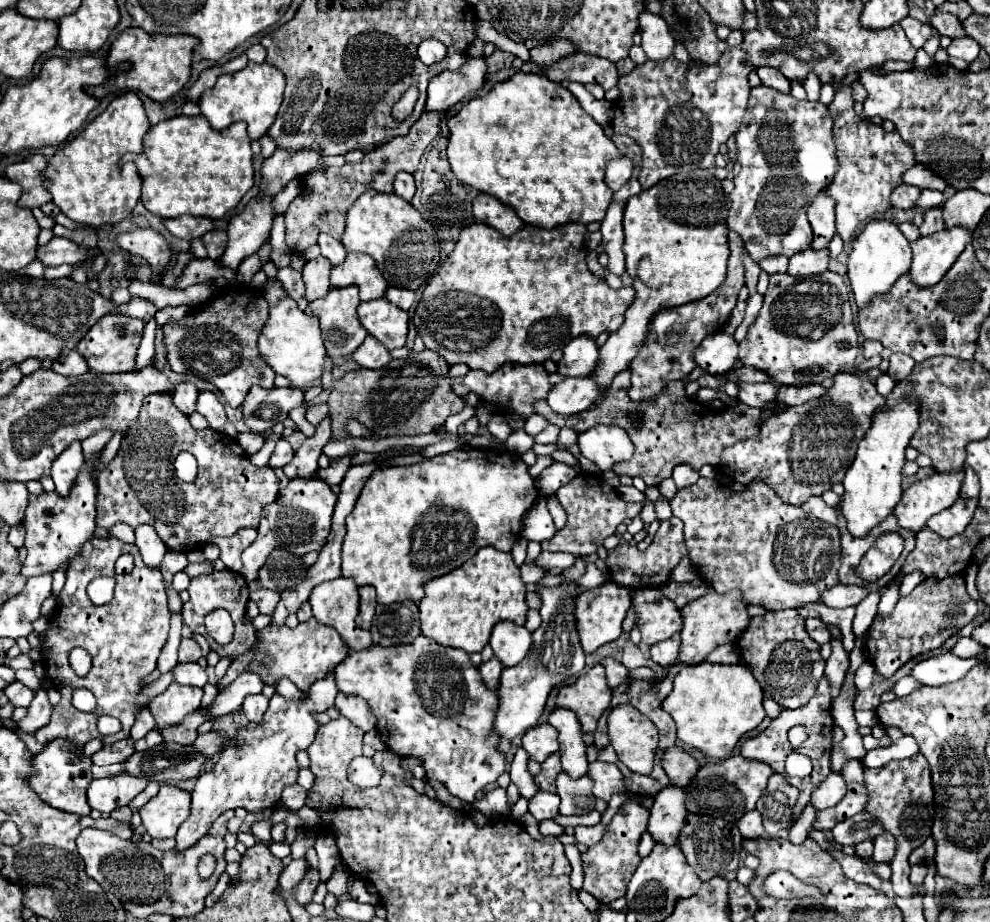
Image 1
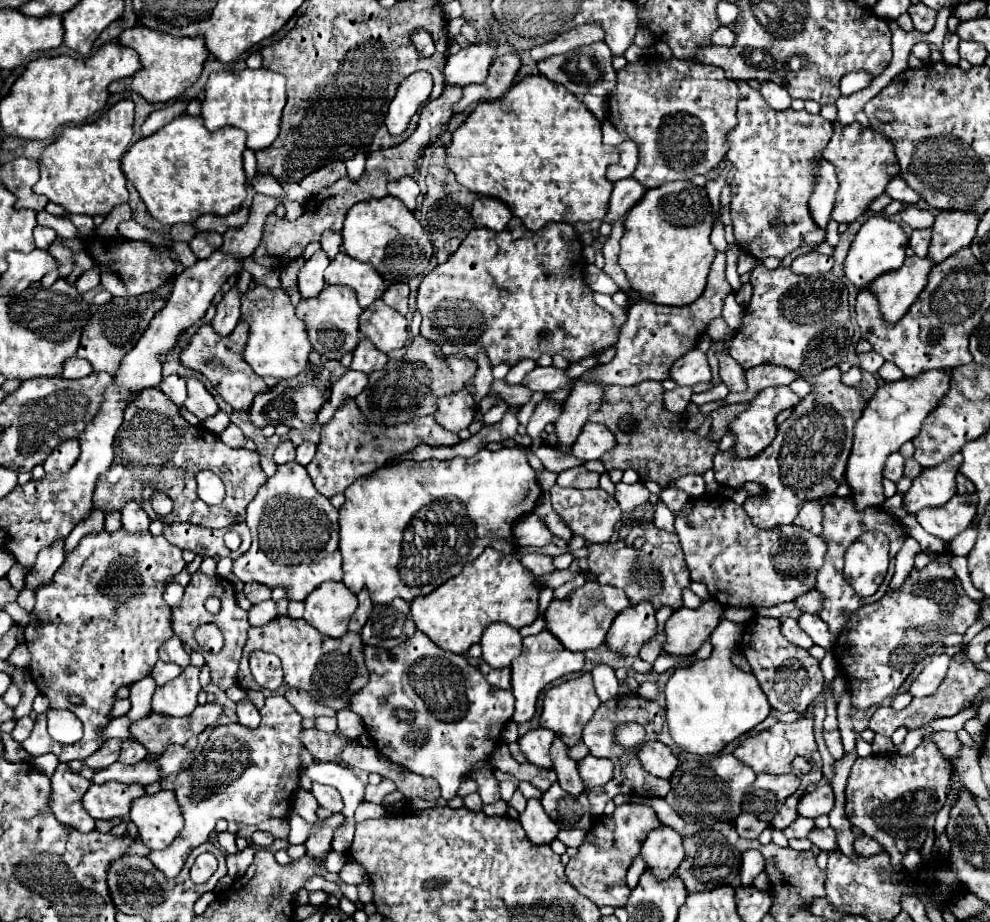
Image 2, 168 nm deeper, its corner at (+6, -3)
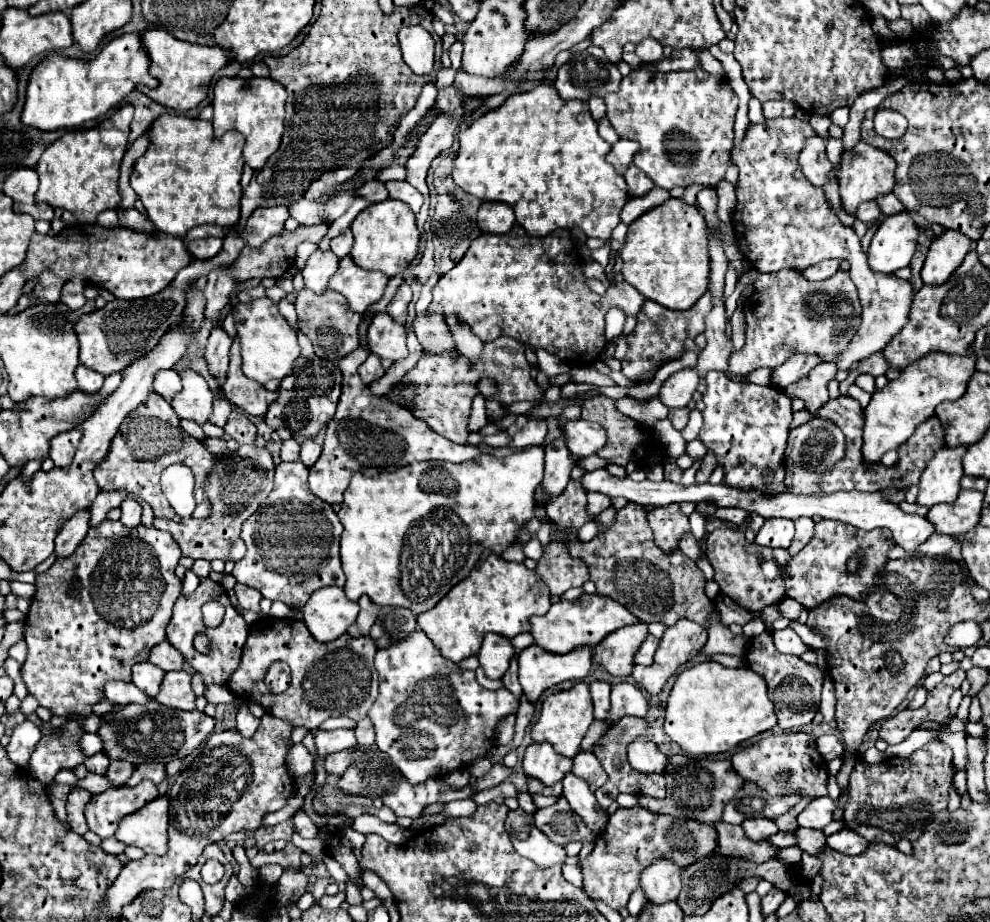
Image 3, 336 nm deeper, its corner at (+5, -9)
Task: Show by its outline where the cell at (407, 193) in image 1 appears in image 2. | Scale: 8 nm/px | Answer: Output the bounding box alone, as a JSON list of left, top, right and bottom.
[387,177,421,211]

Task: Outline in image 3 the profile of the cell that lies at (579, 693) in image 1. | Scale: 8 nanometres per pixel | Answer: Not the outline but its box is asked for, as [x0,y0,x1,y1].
[530,681,594,757]

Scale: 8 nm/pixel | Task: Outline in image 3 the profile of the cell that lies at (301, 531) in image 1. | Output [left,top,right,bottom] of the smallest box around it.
[232,461,344,609]

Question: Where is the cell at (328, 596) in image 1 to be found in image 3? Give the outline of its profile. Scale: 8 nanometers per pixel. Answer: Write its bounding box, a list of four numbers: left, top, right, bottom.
[304,587,358,643]

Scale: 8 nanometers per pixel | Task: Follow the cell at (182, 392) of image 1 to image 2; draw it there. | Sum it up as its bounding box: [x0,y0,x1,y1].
[159,375,187,407]

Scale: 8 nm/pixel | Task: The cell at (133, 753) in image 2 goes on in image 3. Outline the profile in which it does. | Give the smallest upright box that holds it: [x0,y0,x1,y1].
[106,759,134,787]

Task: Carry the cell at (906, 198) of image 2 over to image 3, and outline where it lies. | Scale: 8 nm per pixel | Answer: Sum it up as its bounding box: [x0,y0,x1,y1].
[876,193,906,215]

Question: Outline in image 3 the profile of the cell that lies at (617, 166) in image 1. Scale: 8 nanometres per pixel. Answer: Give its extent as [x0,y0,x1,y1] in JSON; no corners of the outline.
[606,139,638,173]

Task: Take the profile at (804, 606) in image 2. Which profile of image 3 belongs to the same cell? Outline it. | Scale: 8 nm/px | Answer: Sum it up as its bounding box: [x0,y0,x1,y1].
[778,597,806,619]

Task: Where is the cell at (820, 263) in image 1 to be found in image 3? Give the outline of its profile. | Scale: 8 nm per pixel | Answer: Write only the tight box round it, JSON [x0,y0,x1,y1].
[802,259,840,281]

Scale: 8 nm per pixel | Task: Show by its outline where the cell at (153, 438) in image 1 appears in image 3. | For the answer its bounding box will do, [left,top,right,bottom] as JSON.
[94,393,220,521]

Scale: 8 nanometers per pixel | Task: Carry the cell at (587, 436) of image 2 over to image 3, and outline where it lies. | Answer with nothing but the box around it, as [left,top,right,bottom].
[560,421,606,457]

